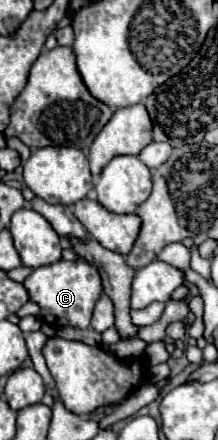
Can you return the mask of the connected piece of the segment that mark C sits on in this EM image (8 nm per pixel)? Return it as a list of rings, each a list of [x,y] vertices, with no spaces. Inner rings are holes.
[[[60,259],[52,265],[38,267],[26,277],[24,287],[28,289],[30,299],[40,305],[38,317],[44,323],[52,325],[54,329],[60,329],[66,325],[78,327],[78,329],[88,329],[94,305],[100,299],[100,295],[104,293],[102,279],[100,279],[96,265],[92,265],[88,261],[80,261],[80,259],[76,259],[76,261]]]

